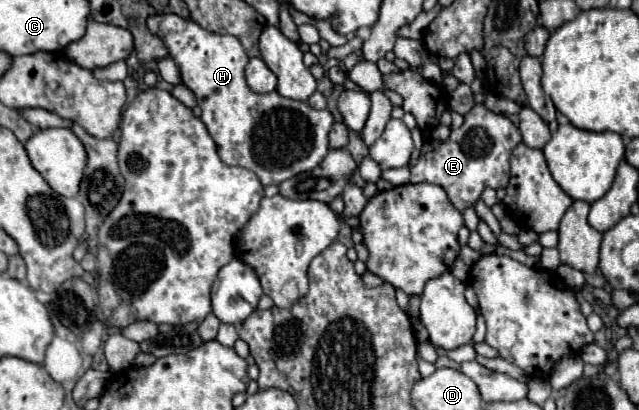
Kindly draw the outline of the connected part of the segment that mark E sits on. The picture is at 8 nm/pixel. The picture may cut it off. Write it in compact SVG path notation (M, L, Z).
M475 105L467 113L467 119L463 121L463 125L459 129L451 131L449 141L443 141L443 143L427 141L423 145L421 159L411 169L411 183L423 183L425 181L425 183L441 185L447 191L449 201L459 211L465 211L469 205L477 203L477 199L481 197L485 187L501 187L503 183L507 183L507 177L509 177L509 157L511 157L511 151L515 149L515 145L519 145L519 143L521 143L521 133L505 115L493 113L485 105Z

